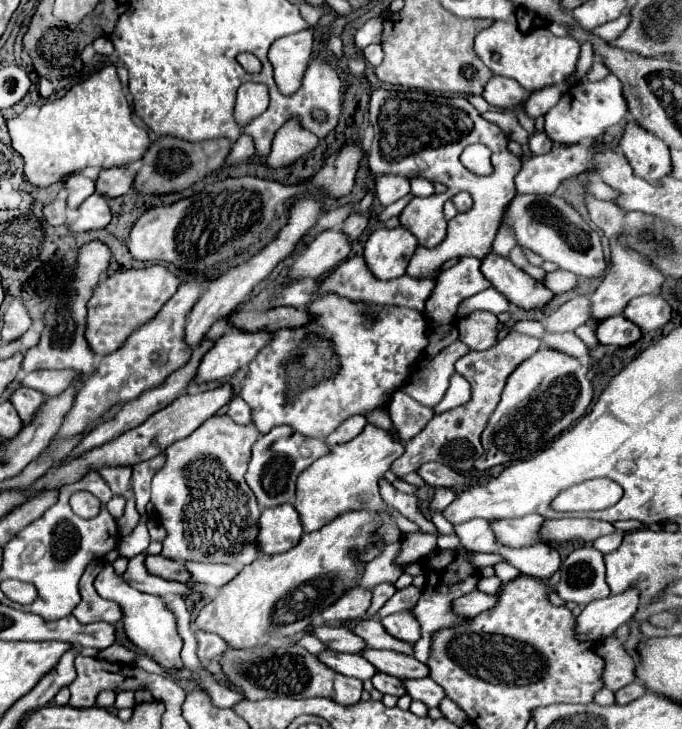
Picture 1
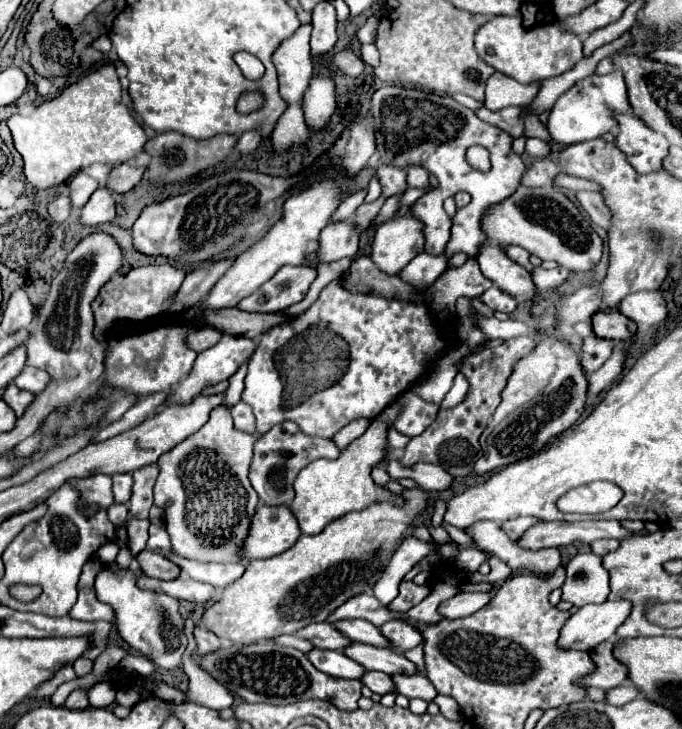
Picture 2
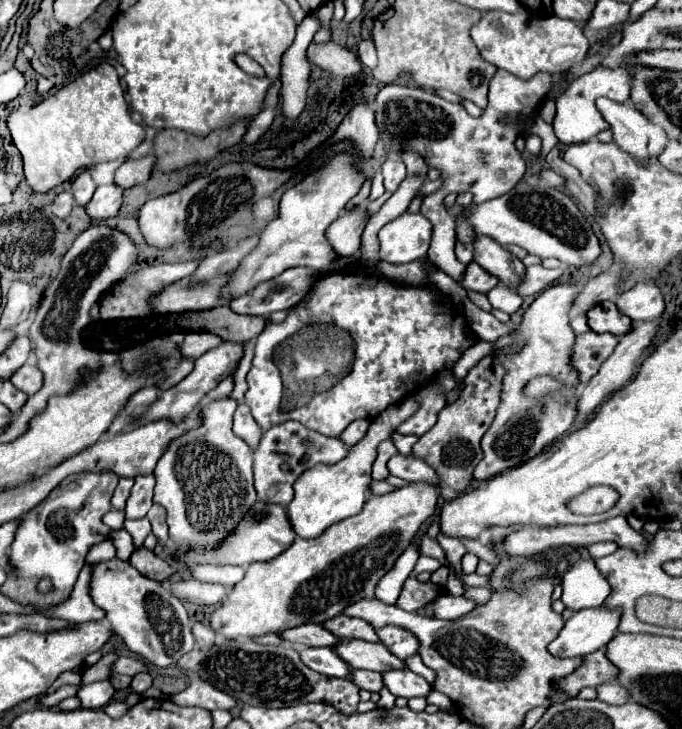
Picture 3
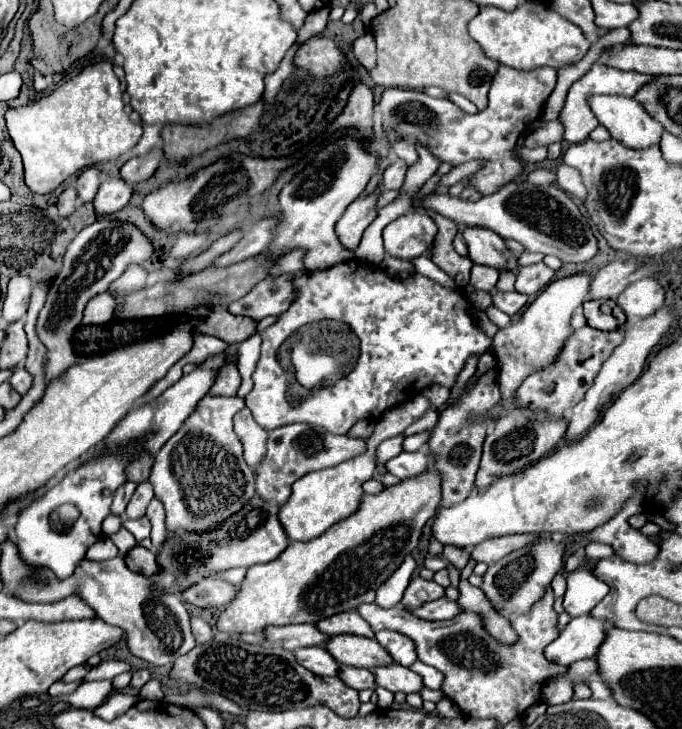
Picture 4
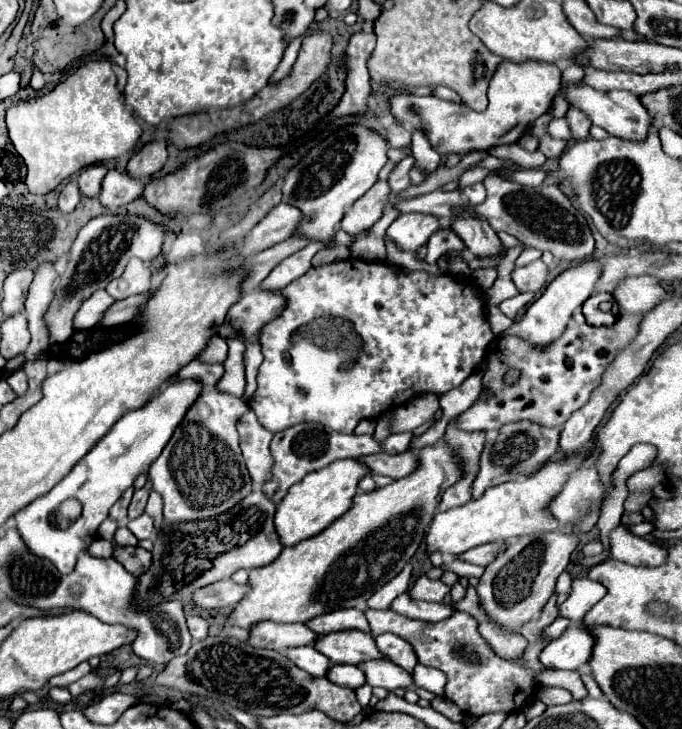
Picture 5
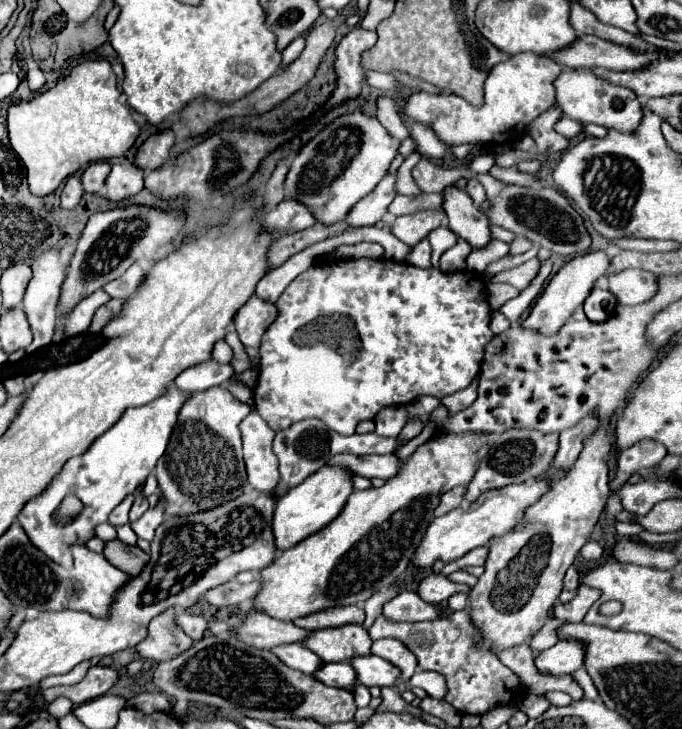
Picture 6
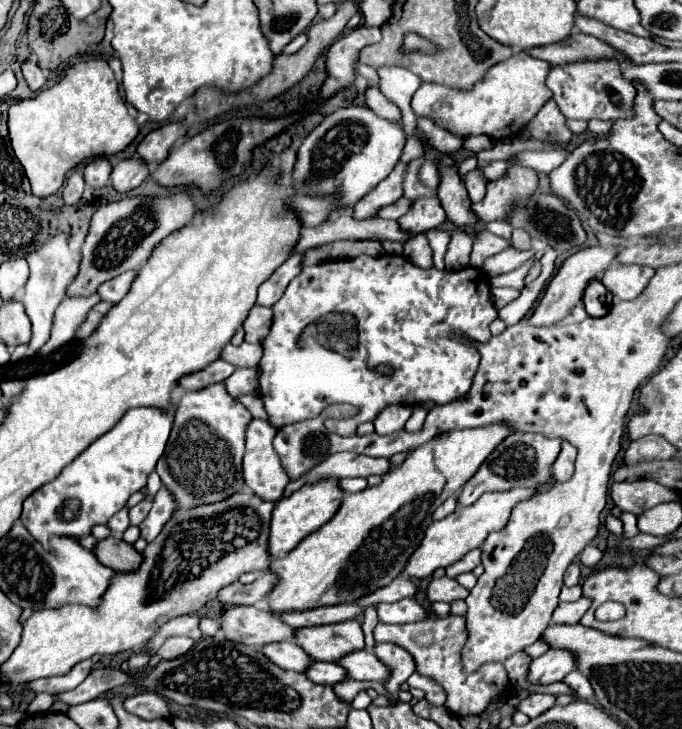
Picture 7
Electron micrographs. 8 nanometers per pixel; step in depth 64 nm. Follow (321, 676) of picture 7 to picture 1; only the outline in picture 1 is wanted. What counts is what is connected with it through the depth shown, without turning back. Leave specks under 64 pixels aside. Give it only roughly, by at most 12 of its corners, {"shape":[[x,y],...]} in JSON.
{"shape":[[376,672],[372,686],[382,694],[406,694],[398,678]]}

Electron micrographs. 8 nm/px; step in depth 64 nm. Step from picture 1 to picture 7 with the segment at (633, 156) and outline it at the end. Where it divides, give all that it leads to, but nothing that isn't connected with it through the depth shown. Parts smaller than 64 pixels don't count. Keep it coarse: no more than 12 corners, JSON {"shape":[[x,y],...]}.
{"shape":[[618,60],[552,66],[566,118],[630,116],[636,88]]}

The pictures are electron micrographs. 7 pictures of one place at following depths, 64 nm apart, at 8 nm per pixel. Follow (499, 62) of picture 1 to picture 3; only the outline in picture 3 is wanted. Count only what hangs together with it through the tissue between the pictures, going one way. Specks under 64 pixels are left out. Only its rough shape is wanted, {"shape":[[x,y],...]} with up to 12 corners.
{"shape":[[522,8],[484,12],[471,37],[520,78],[560,74],[590,48],[582,28]]}

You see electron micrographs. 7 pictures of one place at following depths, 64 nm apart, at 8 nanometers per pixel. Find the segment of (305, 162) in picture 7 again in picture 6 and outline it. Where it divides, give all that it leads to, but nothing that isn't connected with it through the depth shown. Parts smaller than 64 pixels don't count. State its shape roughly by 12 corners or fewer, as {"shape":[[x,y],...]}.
{"shape":[[338,116],[292,160],[290,198],[334,224],[372,192],[400,140]]}

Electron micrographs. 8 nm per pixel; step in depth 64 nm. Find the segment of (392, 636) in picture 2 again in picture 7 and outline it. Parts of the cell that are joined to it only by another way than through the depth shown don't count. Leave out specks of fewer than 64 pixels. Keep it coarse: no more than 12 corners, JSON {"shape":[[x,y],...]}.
{"shape":[[376,644],[372,652],[390,668],[384,688],[390,696],[414,674],[414,660],[396,644]]}

